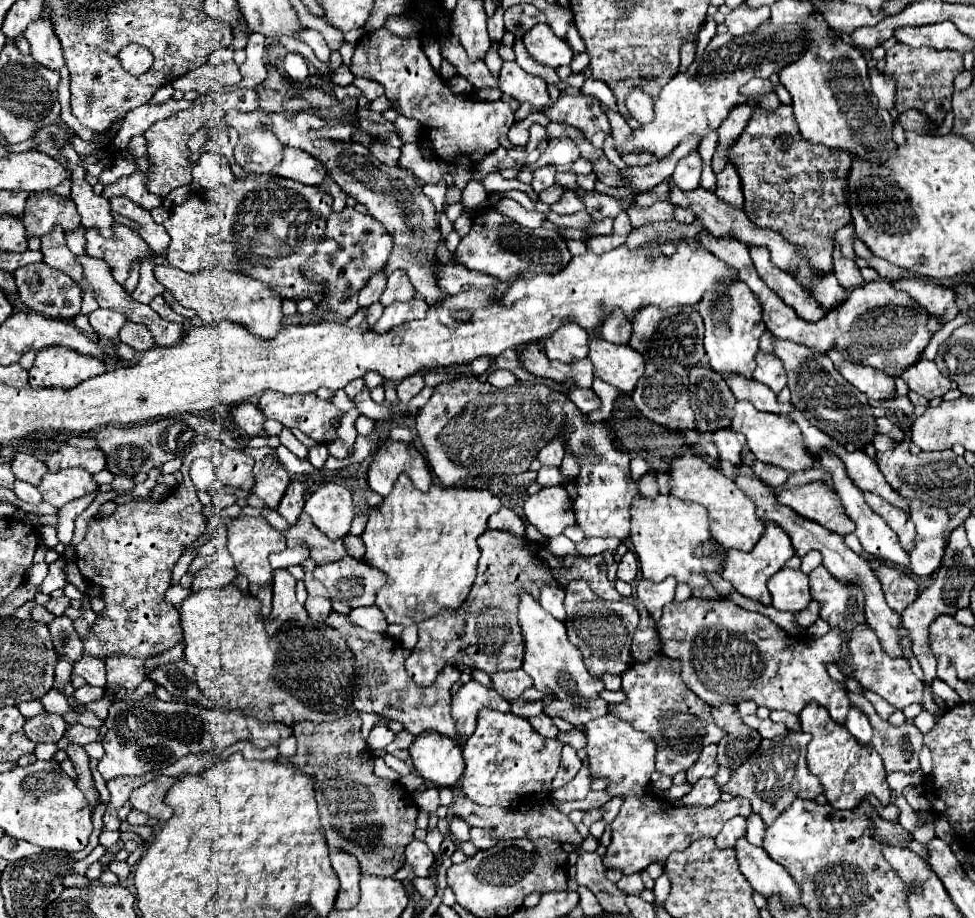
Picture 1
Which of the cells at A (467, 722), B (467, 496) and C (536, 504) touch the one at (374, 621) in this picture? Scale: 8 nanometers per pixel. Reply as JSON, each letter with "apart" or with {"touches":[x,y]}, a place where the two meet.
{"A":"apart","B":{"touches":[382,612]},"C":"apart"}

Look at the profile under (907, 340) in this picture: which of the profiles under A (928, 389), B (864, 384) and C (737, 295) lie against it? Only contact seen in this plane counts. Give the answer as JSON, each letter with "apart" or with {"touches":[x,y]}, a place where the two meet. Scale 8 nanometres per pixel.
{"A":{"touches":[909,366]},"B":{"touches":[859,363]},"C":{"touches":[758,302]}}

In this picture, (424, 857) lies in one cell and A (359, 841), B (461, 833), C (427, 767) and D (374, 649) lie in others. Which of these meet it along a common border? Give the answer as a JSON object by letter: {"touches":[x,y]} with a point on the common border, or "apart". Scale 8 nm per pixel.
{"A":{"touches":[404,851]},"B":"apart","C":"apart","D":"apart"}

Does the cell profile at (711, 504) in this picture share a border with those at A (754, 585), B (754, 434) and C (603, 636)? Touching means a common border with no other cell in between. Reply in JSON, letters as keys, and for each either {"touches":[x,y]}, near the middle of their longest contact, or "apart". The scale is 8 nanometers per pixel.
{"A":{"touches":[753,546]},"B":"apart","C":"apart"}

